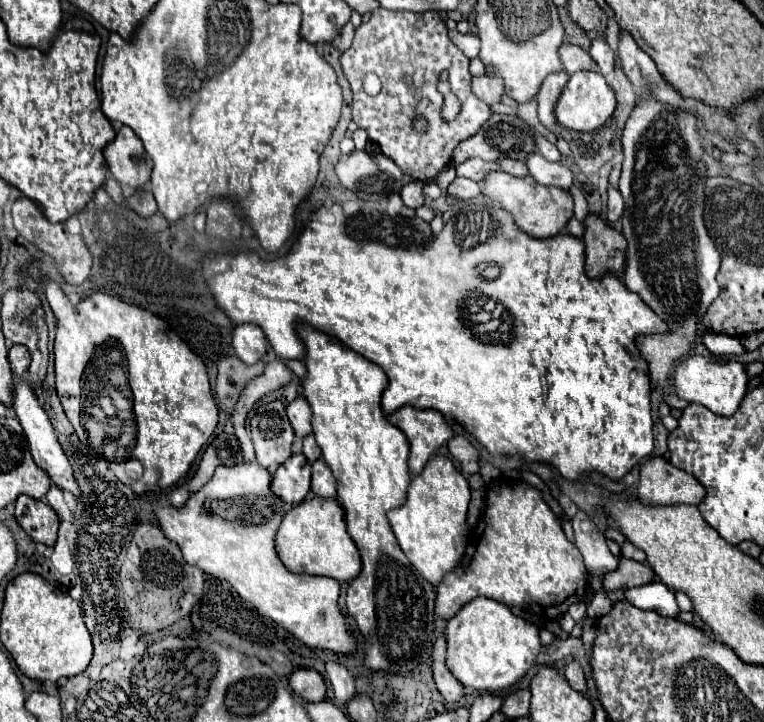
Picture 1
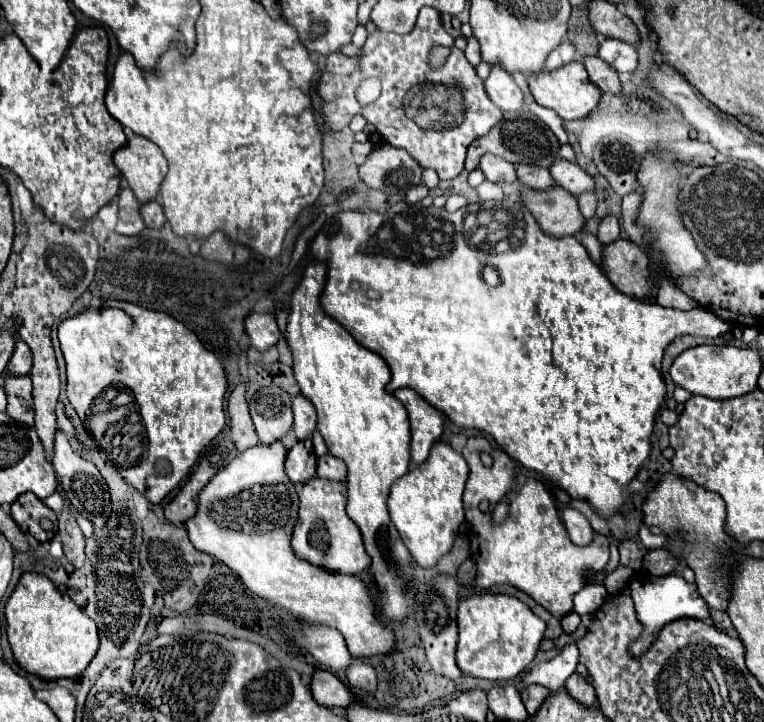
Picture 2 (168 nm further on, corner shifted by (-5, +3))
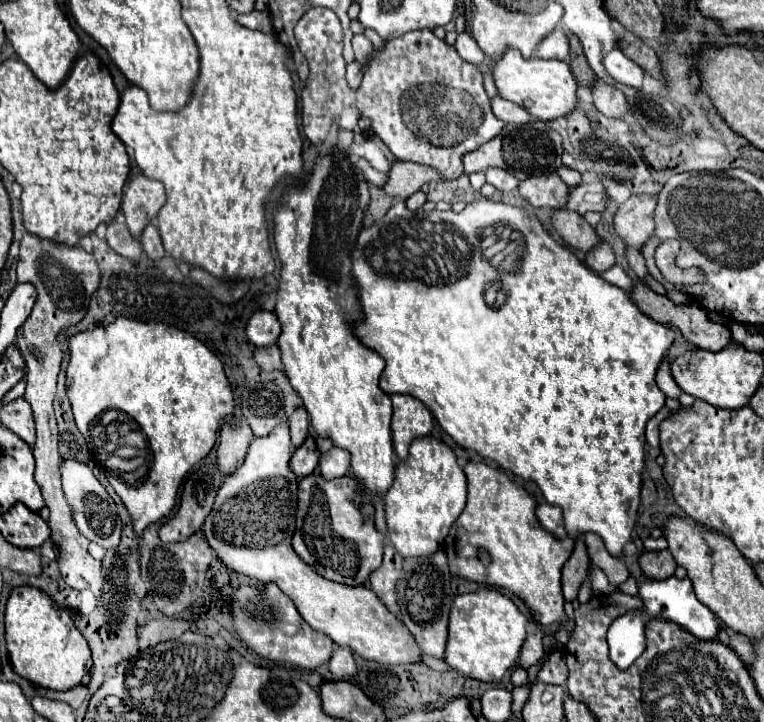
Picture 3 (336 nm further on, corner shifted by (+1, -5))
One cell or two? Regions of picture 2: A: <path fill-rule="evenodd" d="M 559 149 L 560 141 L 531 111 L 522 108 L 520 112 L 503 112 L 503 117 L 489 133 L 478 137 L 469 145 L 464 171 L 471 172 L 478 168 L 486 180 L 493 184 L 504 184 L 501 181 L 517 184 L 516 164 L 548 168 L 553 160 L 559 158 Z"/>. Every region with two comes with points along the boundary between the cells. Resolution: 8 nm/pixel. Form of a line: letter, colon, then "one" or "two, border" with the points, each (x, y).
A: two, border (515, 164), (494, 153), (487, 152), (478, 160), (478, 167)

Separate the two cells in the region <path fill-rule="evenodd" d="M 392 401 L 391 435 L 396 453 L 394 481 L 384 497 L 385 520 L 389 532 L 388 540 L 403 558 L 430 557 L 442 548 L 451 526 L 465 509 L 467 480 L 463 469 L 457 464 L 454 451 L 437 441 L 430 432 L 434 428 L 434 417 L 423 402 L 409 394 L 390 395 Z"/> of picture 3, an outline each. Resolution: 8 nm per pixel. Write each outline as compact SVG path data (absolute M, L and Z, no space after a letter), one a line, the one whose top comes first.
M409 394L390 395L392 401L391 435L398 460L407 459L411 441L430 436L434 417L423 402Z
M425 436L411 441L407 459L396 460L394 481L383 497L388 540L403 558L432 556L465 509L467 480L455 456L449 446Z

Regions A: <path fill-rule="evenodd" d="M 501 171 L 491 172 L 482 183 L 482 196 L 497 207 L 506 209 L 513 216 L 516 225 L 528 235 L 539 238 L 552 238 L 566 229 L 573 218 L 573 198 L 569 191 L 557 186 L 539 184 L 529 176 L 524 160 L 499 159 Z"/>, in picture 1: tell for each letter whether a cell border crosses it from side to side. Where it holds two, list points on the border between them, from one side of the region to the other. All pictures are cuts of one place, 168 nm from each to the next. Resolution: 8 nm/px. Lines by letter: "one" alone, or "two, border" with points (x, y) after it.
A: two, border (501, 171), (503, 170), (517, 177), (528, 175)

